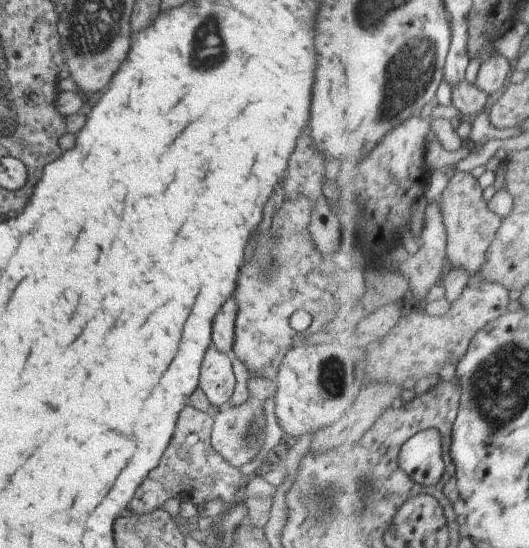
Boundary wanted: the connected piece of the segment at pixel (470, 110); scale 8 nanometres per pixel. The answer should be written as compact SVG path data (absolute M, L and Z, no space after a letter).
M467 80L453 85L452 103L460 112L460 118L476 118L490 108L493 98L478 86Z

